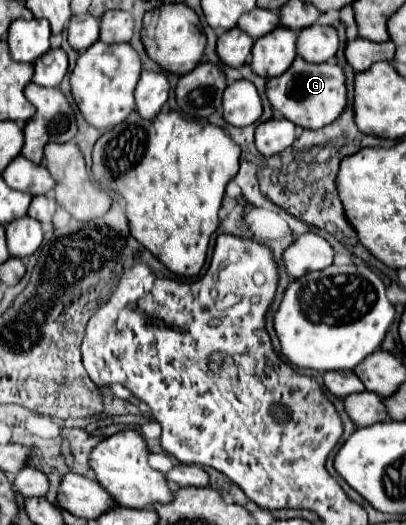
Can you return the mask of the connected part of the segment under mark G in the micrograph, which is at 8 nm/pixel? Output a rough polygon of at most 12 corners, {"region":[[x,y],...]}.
{"region":[[305,63],[267,81],[265,95],[305,129],[333,123],[347,103],[335,63]]}

